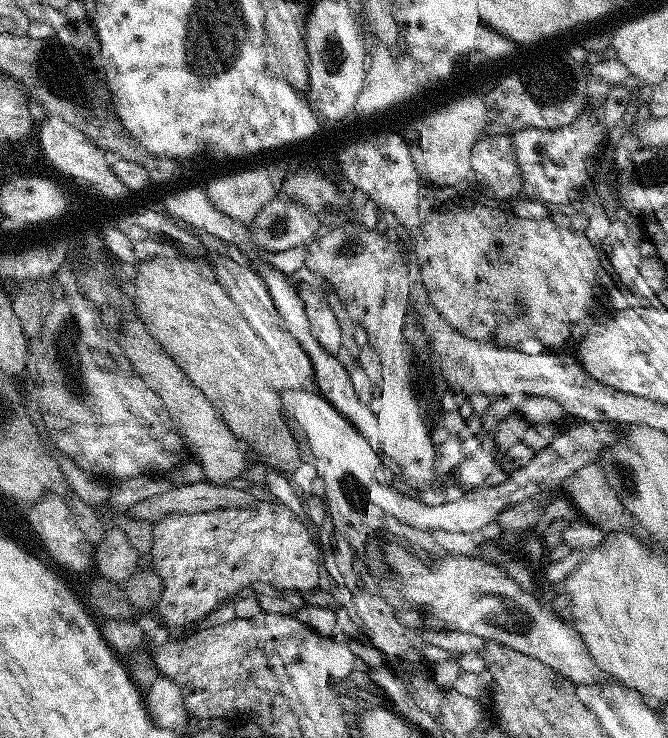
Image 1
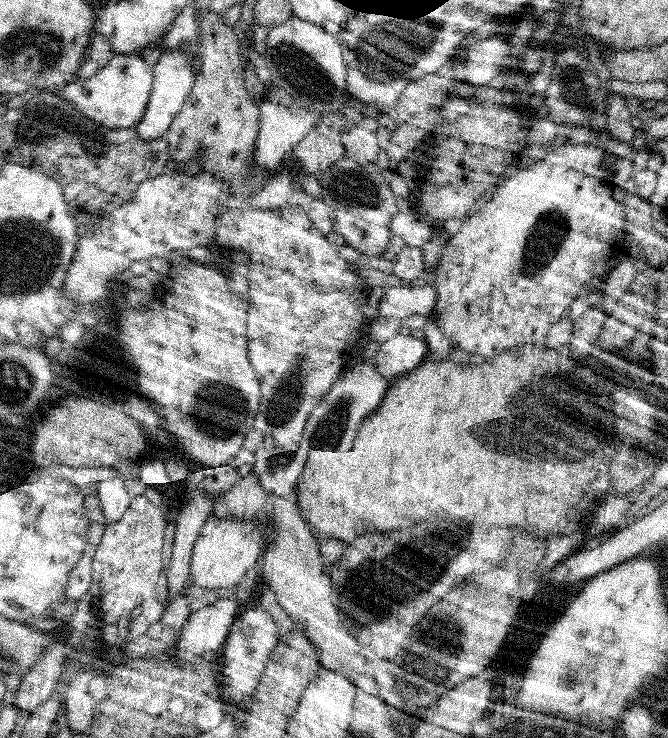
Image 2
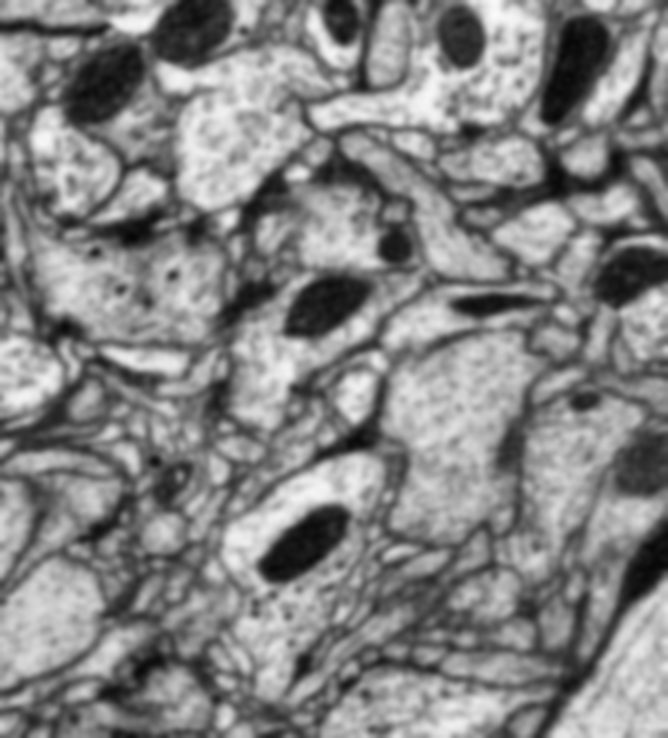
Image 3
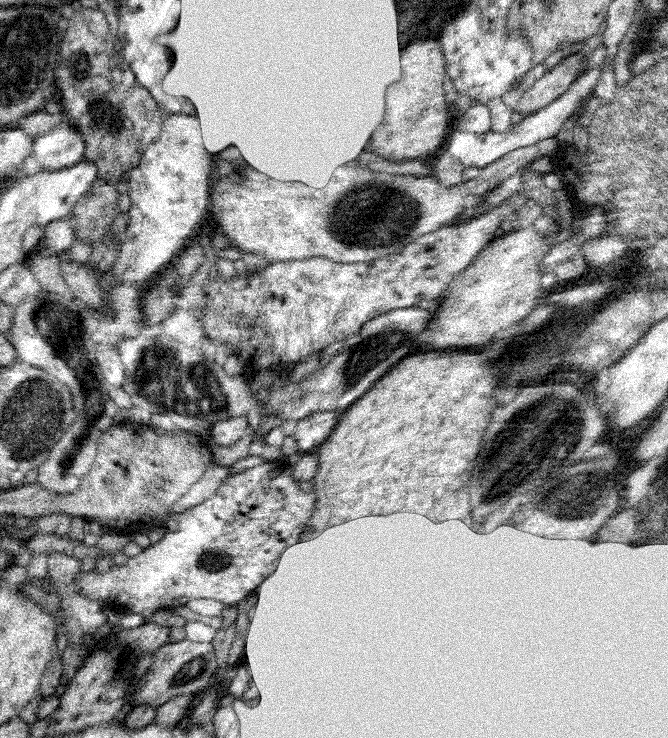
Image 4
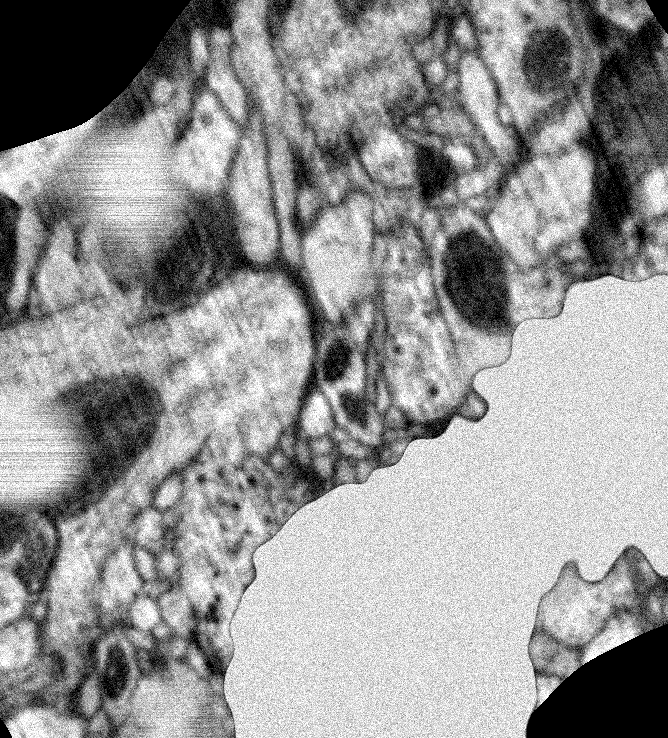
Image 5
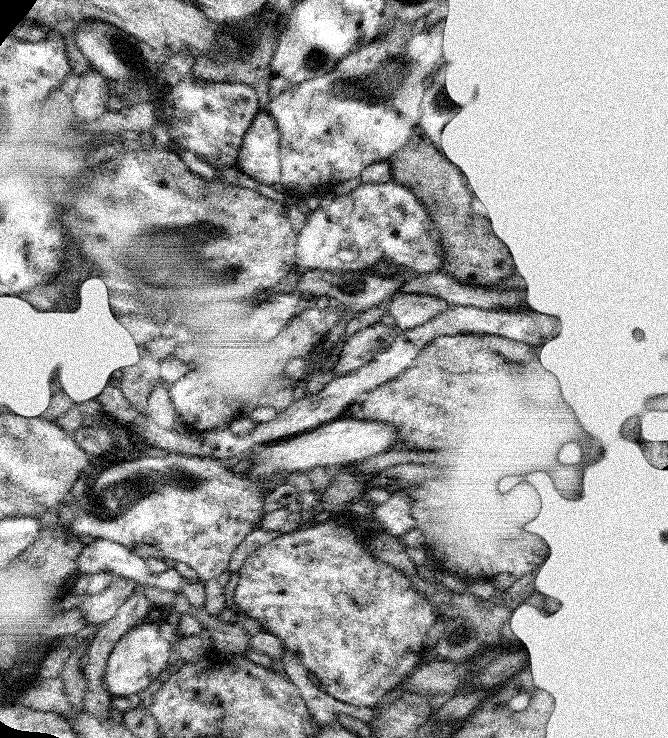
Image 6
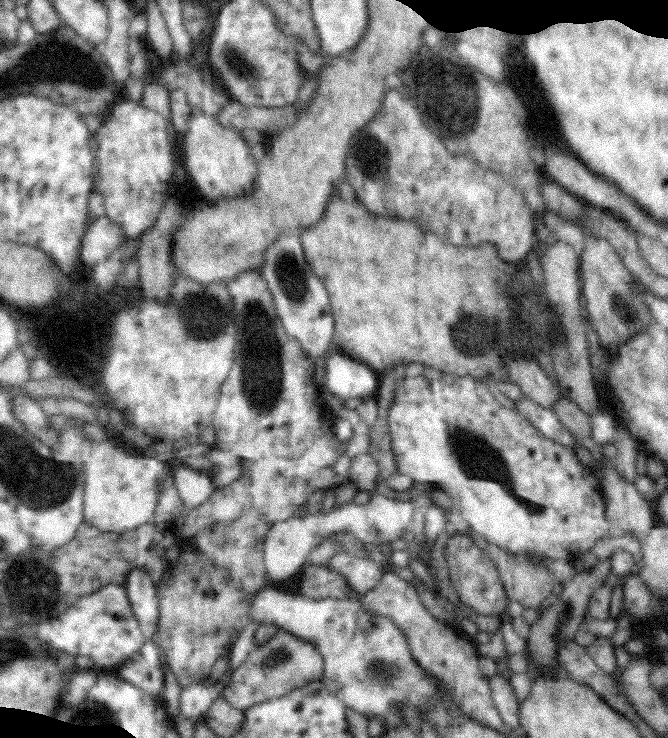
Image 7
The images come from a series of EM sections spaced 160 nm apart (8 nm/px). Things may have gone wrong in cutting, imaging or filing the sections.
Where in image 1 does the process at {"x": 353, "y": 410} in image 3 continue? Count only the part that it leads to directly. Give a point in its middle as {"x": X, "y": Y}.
{"x": 322, "y": 325}

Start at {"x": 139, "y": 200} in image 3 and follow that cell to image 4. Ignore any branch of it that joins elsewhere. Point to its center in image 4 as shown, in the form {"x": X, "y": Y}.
{"x": 46, "y": 196}

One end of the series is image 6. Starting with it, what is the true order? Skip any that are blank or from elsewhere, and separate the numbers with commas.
6, 1, 3, 7, 2, 4, 5

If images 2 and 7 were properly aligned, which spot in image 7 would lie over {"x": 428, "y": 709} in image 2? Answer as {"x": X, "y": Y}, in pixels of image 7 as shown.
{"x": 454, "y": 58}

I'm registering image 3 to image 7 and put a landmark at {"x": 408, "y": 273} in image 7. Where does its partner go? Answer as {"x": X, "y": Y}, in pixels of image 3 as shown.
{"x": 480, "y": 455}

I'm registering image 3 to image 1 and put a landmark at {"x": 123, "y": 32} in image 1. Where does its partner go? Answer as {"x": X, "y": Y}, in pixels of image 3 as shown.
{"x": 542, "y": 15}

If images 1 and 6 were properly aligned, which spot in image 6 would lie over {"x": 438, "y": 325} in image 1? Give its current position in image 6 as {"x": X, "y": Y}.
{"x": 242, "y": 297}

